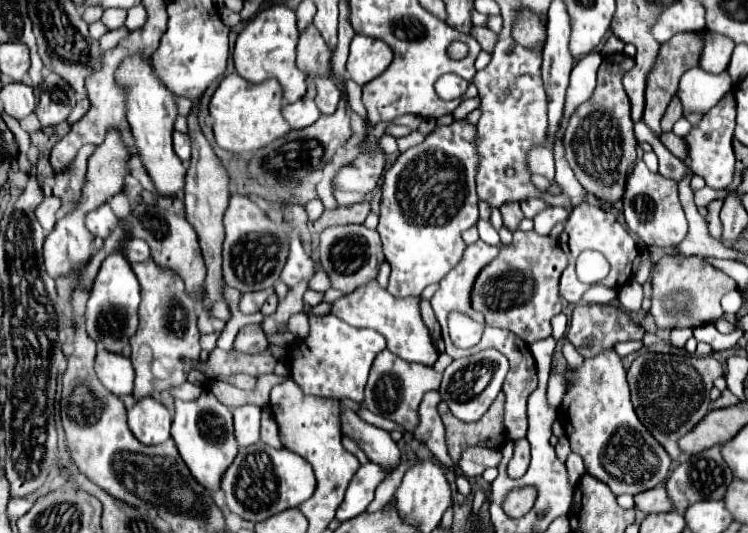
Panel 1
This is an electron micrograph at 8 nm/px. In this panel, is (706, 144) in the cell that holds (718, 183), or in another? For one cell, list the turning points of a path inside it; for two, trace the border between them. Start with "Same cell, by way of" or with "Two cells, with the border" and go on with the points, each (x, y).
Same cell, by way of (716, 183)

